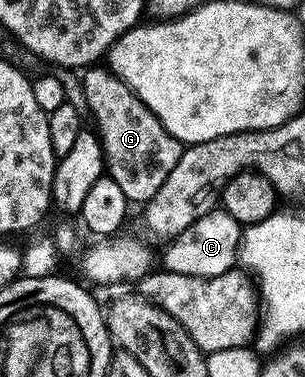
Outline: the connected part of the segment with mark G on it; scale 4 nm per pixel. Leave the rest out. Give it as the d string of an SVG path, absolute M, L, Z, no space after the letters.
M101 63L94 64L84 70L80 80L86 95L88 116L93 116L97 124L95 132L101 138L107 176L119 183L129 202L148 203L155 191L163 187L175 163L179 163L182 142L166 131L161 120L111 68Z

